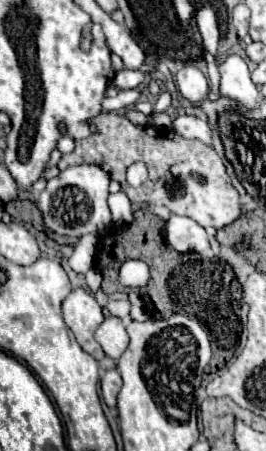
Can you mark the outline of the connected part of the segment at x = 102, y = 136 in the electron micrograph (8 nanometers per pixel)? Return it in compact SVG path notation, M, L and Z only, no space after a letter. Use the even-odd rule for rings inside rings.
M100 113L96 117L98 133L92 133L86 139L76 141L76 149L68 155L62 155L58 169L70 165L100 165L110 175L112 181L122 185L122 191L132 203L138 205L164 205L176 215L194 219L202 227L222 229L244 215L240 205L240 195L234 189L230 175L216 151L196 139L184 139L172 129L158 127L136 127L124 115L118 113ZM144 161L148 165L148 179L140 189L134 189L126 183L128 165ZM180 163L180 169L172 169Z

